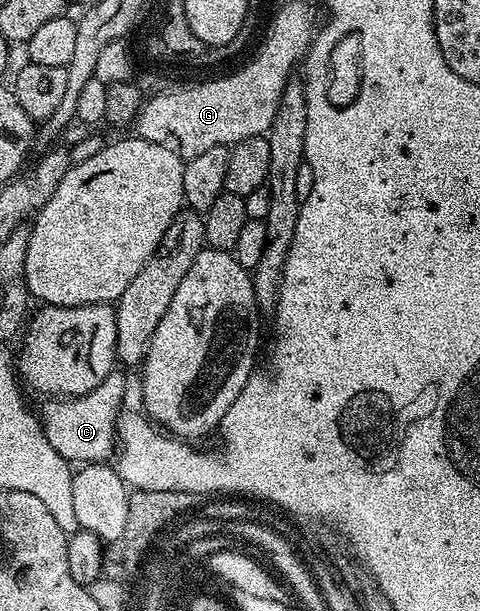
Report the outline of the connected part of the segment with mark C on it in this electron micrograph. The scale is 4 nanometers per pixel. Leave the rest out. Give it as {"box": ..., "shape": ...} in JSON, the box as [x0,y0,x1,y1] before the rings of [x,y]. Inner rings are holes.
{"box":[39,370,126,465],"shape":[[[114,370],[108,378],[99,382],[99,386],[95,386],[95,390],[82,396],[49,398],[44,403],[41,412],[39,408],[39,419],[47,434],[47,442],[51,442],[51,446],[55,446],[55,450],[62,458],[82,465],[105,462],[114,455],[117,446],[117,422],[121,419],[122,411],[126,407],[125,380],[120,376],[120,371]]]}

